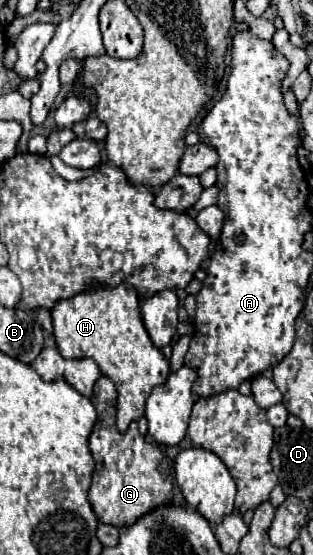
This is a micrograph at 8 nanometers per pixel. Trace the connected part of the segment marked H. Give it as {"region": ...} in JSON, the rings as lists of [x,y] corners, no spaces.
{"region":[[[122,282],[112,290],[96,288],[86,294],[62,300],[52,308],[54,338],[64,358],[92,358],[104,376],[112,378],[118,390],[116,424],[120,434],[130,422],[144,416],[144,404],[156,386],[162,386],[170,376],[170,362],[148,336],[140,318],[140,300],[132,284]]]}

